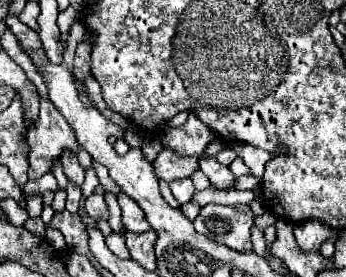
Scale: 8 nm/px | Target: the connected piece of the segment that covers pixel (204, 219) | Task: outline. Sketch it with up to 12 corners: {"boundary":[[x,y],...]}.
{"boundary":[[208,204],[198,234],[232,250],[252,250],[248,206]]}

